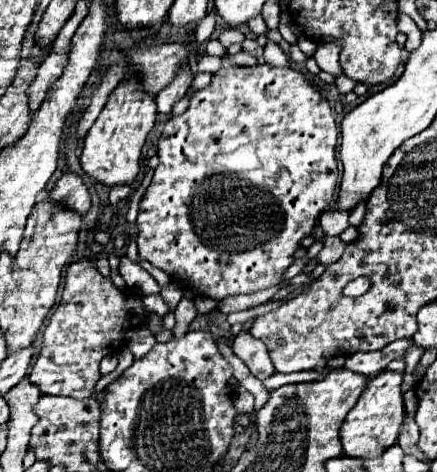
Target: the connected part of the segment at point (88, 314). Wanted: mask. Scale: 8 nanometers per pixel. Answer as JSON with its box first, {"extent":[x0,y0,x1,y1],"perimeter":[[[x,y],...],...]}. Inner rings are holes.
{"extent":[28,259,168,399],"perimeter":[[[90,259],[72,263],[66,271],[62,301],[48,321],[44,331],[42,351],[28,375],[34,385],[40,387],[42,395],[66,395],[74,399],[88,399],[100,379],[98,365],[106,353],[116,351],[124,333],[144,321],[148,313],[166,315],[168,305],[160,295],[136,297],[120,293],[112,281],[104,279]]]}

